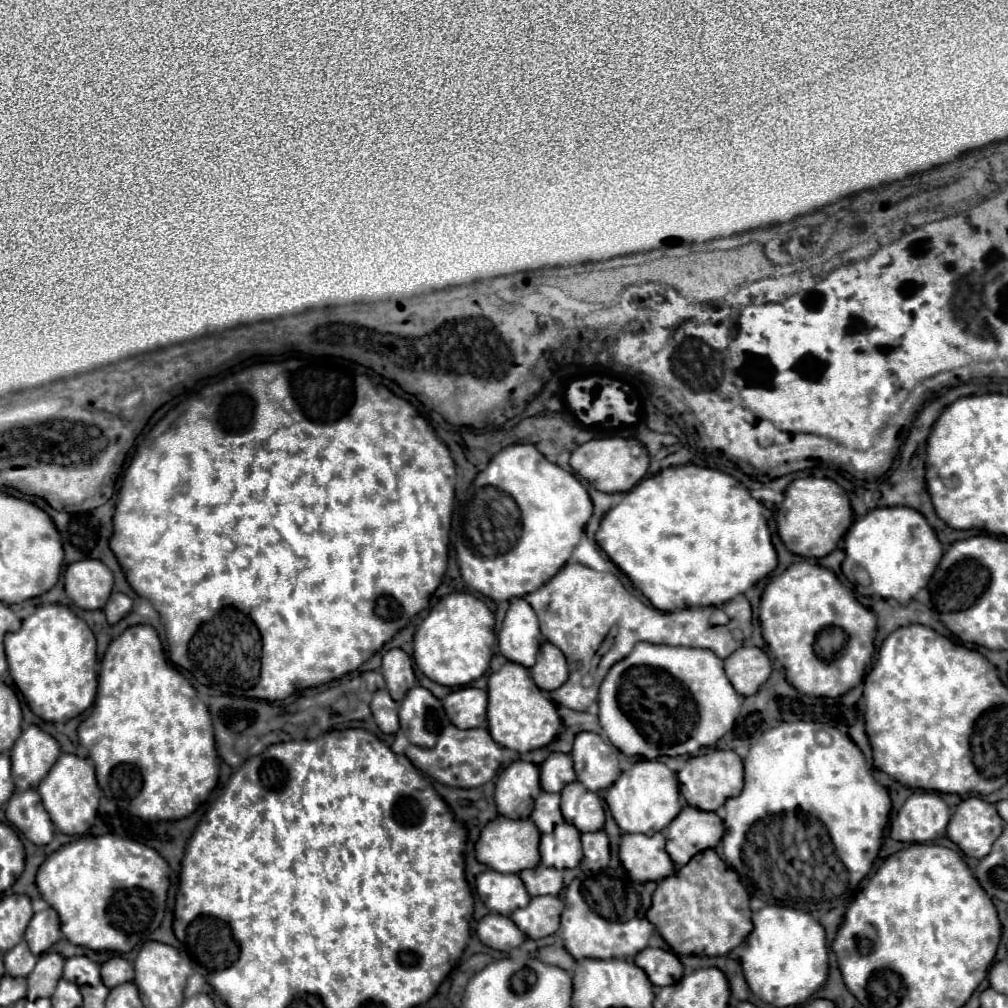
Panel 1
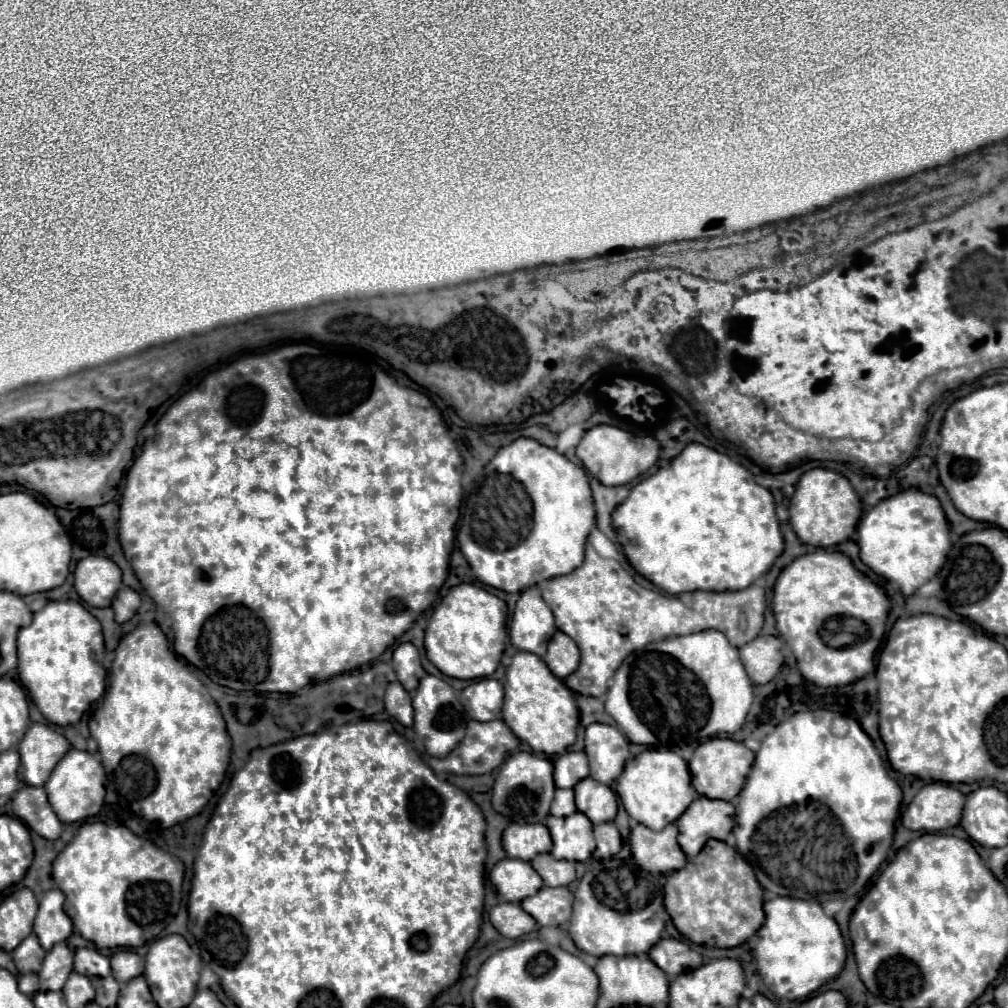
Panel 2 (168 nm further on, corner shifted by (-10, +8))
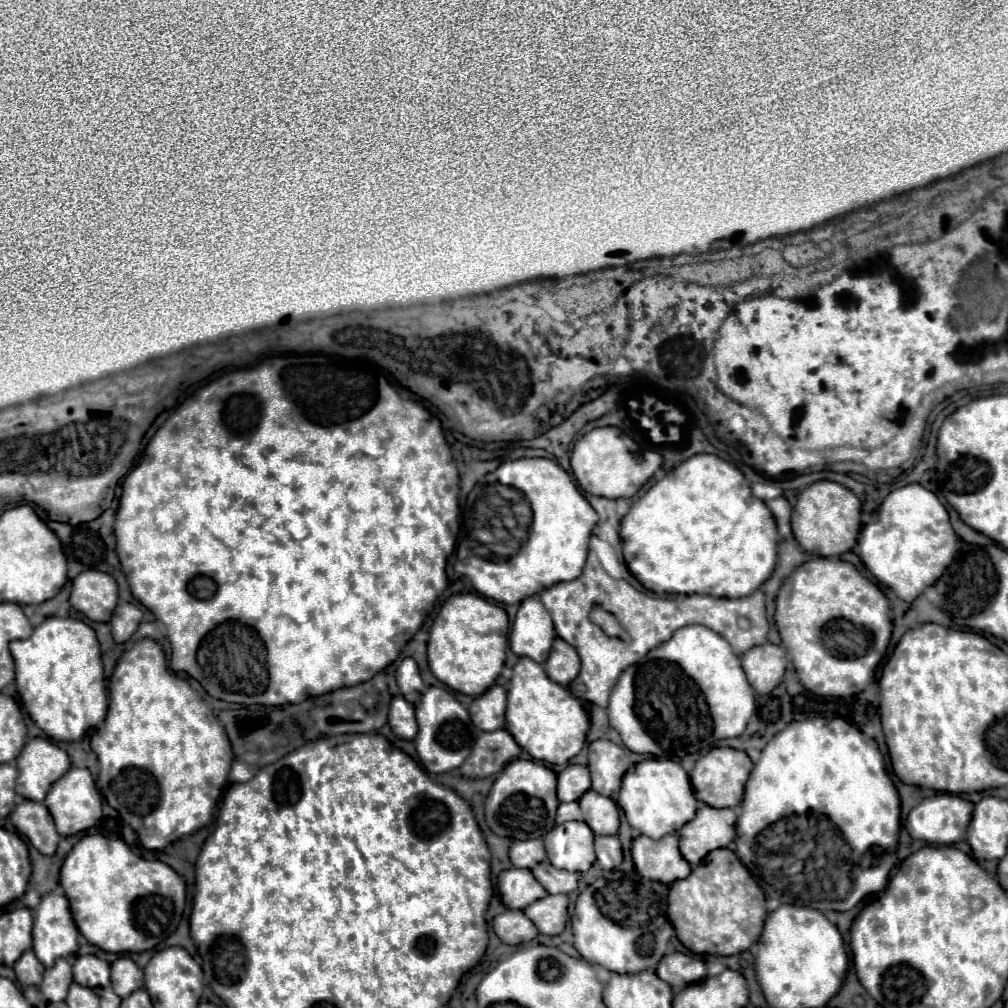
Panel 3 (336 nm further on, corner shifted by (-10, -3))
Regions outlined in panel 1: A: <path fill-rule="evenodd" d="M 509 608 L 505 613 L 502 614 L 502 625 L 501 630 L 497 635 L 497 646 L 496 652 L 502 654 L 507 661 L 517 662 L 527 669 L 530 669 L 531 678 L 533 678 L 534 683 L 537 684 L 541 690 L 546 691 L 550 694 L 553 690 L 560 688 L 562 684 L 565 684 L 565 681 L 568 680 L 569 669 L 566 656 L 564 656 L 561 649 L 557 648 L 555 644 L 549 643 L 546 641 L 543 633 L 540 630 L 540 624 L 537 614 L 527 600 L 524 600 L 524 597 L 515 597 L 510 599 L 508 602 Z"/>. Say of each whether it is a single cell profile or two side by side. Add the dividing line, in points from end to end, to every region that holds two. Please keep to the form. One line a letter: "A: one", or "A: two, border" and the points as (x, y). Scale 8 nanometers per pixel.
A: two, border (545, 640), (537, 650), (534, 664), (529, 668)

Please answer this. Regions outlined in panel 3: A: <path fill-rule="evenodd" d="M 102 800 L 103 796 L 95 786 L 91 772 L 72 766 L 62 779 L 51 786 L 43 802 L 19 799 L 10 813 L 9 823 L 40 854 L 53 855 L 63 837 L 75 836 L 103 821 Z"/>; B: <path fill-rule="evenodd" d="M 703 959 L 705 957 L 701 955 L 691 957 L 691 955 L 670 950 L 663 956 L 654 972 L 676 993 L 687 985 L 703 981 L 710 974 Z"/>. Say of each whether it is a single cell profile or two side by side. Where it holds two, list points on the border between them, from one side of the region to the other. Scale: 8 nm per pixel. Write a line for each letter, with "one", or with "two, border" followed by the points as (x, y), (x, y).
A: two, border (43, 802), (50, 813), (55, 829), (62, 837)
B: one

